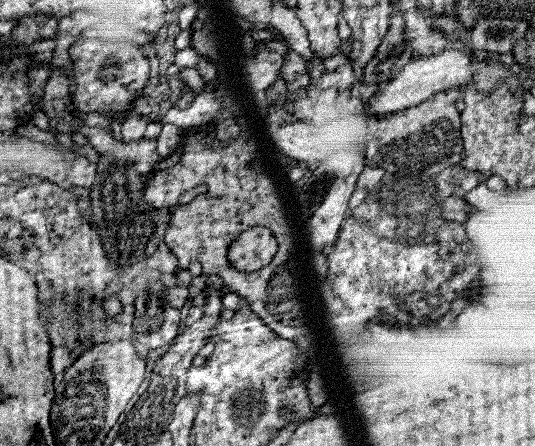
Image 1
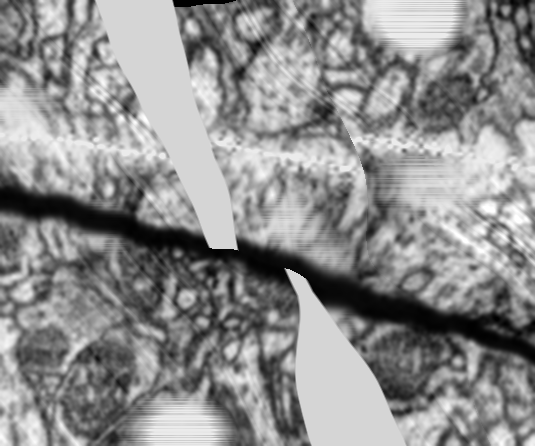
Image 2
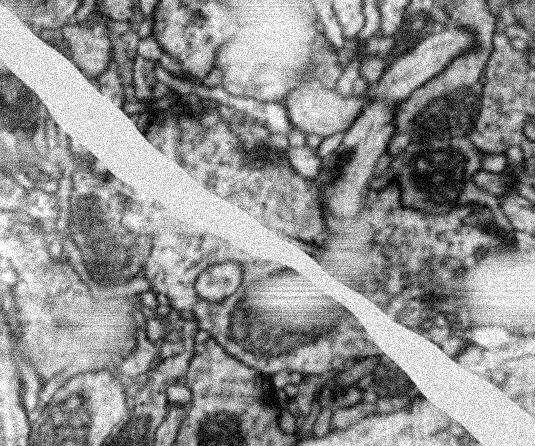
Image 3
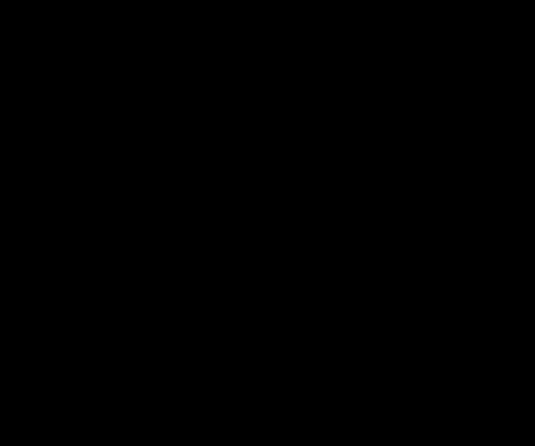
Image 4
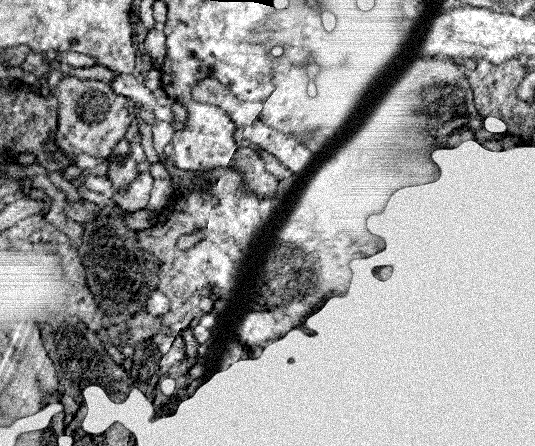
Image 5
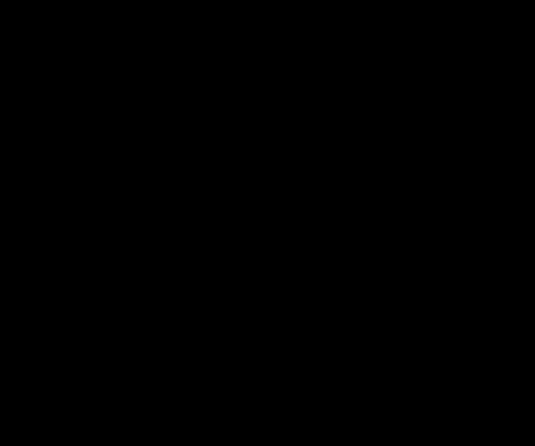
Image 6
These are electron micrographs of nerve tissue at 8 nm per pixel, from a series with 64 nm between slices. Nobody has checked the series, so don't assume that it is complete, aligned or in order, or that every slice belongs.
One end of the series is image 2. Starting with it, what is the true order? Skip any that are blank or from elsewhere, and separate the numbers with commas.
2, 3, 1, 5

